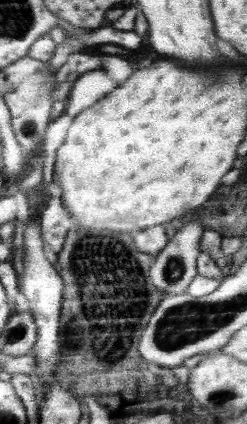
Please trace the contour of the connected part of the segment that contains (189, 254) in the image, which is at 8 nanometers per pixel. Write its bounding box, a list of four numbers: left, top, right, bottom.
[152,221,205,295]

